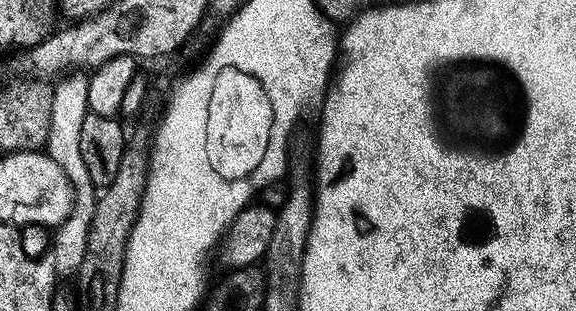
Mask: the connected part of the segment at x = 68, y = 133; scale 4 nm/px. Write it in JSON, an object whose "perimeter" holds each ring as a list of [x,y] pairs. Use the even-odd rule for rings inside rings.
{"perimeter":[[[67,74],[54,85],[51,93],[51,121],[49,122],[49,138],[47,139],[46,153],[65,170],[65,178],[73,186],[75,201],[73,210],[65,222],[54,229],[53,243],[49,249],[49,255],[53,258],[56,277],[74,277],[79,271],[81,262],[85,262],[85,254],[89,246],[89,230],[95,213],[95,201],[97,189],[93,178],[89,178],[89,166],[85,166],[85,158],[81,158],[81,122],[85,122],[87,113],[87,89],[88,77],[75,76],[79,74]]]}

